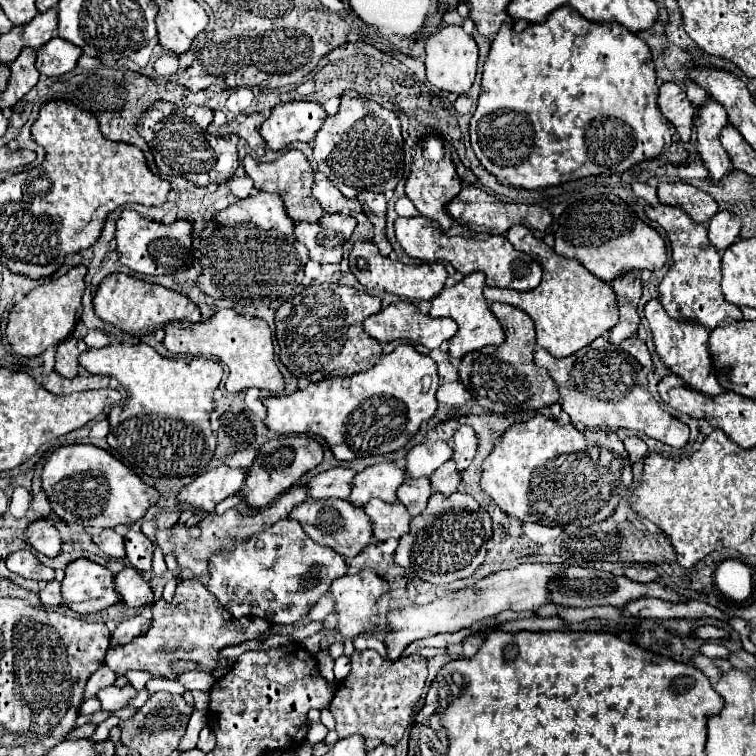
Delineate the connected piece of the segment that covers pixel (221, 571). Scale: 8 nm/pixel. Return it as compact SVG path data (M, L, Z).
M281 519L257 537L251 537L247 541L241 541L233 551L213 555L209 559L211 571L209 571L209 589L211 593L219 599L219 603L233 615L233 617L243 617L243 615L259 615L273 625L289 625L299 621L301 617L307 615L309 605L317 603L321 595L325 595L331 587L331 583L347 573L345 559L335 553L329 547L317 545L313 539L305 535L301 525L291 519Z

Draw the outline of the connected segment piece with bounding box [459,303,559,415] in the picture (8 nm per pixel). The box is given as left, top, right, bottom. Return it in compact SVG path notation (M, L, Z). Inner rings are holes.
M491 303L493 315L499 319L505 331L505 341L499 347L485 347L473 353L467 353L461 359L459 367L459 381L465 389L477 399L477 403L493 413L517 413L533 409L537 411L557 403L559 391L551 381L549 373L533 363L535 351L535 327L533 319L525 315L525 311L505 305L505 303Z

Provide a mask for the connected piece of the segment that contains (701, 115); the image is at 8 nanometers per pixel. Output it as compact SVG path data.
M709 99L699 105L697 119L695 119L697 149L699 149L699 155L705 163L705 167L709 169L709 175L713 181L719 181L733 169L731 159L719 141L721 129L727 123L729 123L729 119L727 119L725 107L721 103Z

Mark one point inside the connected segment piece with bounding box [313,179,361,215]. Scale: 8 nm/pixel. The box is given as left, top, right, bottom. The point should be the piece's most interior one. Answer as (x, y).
(331, 199)

